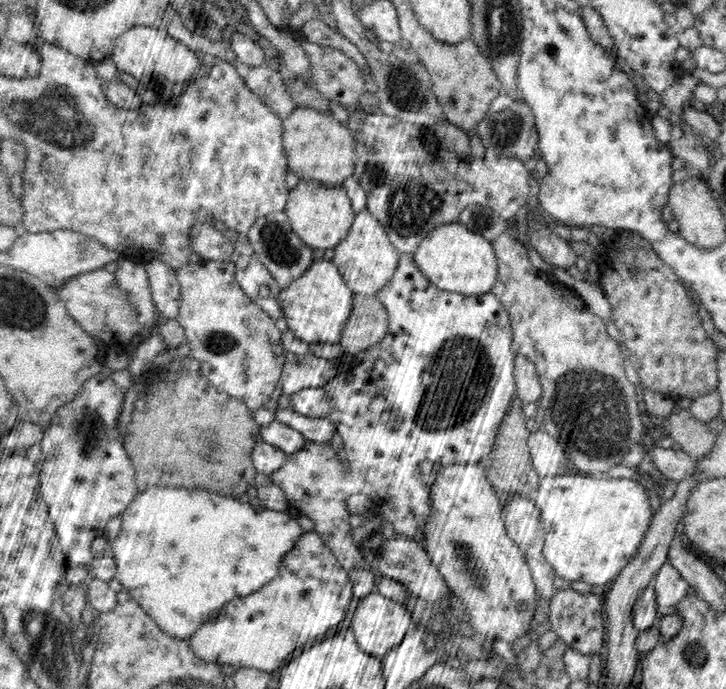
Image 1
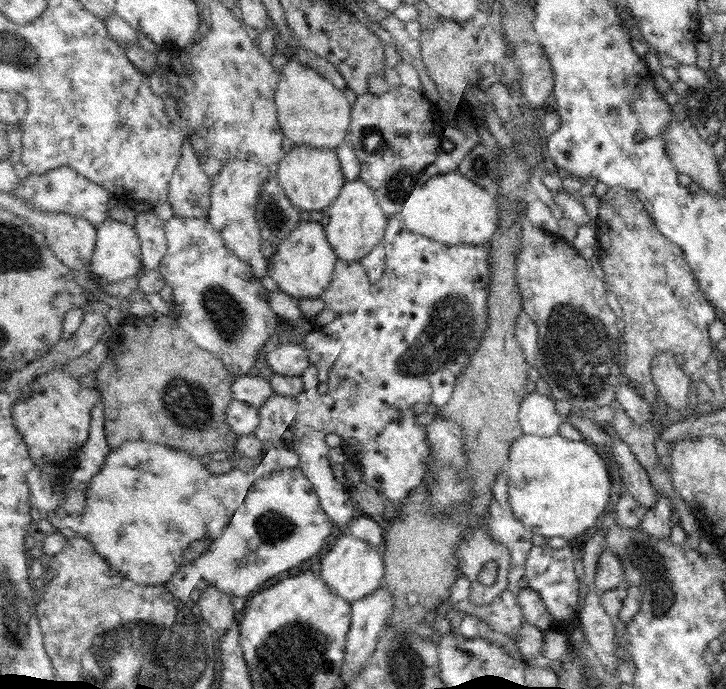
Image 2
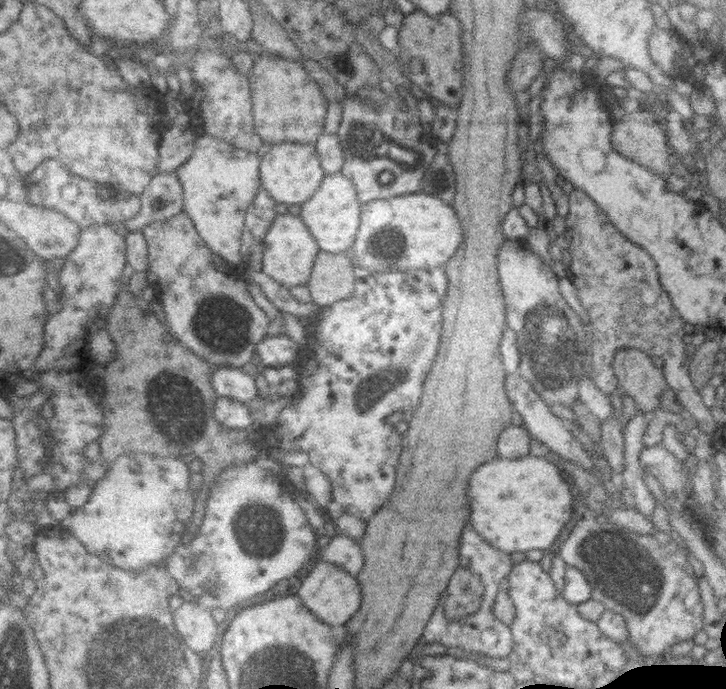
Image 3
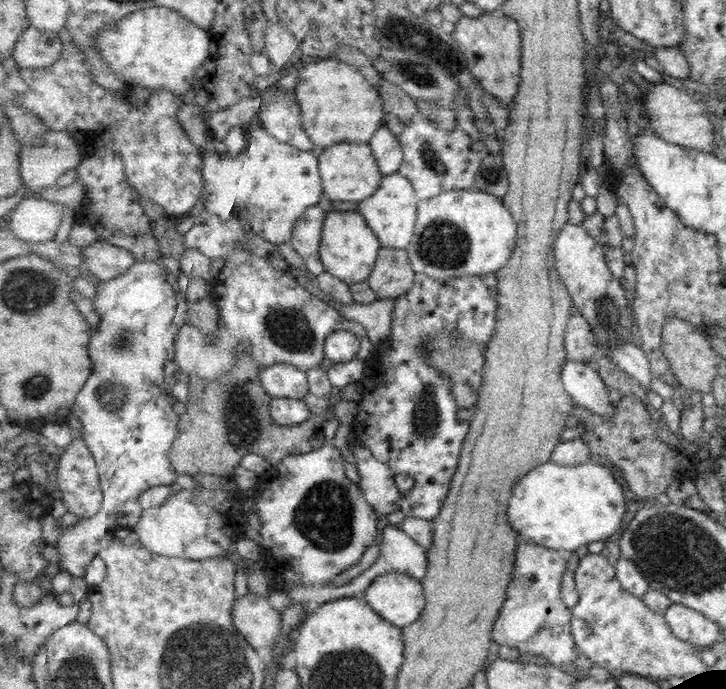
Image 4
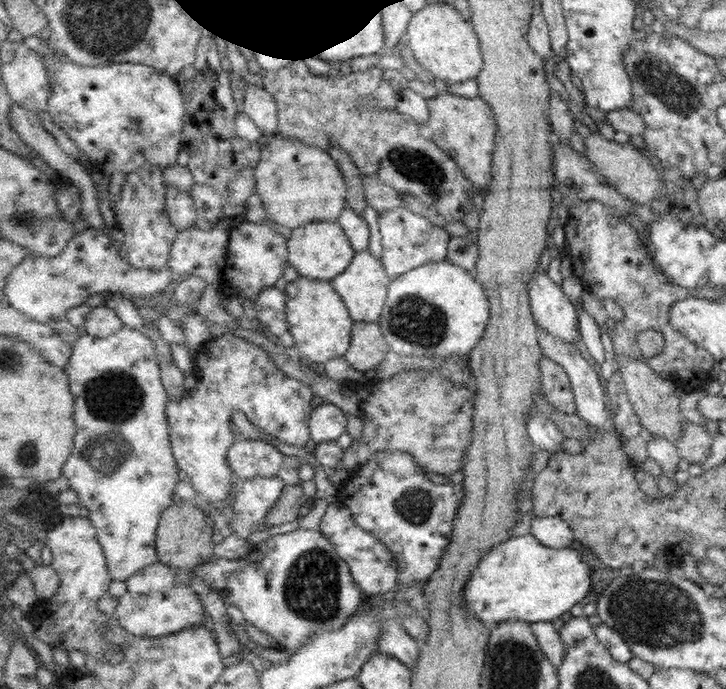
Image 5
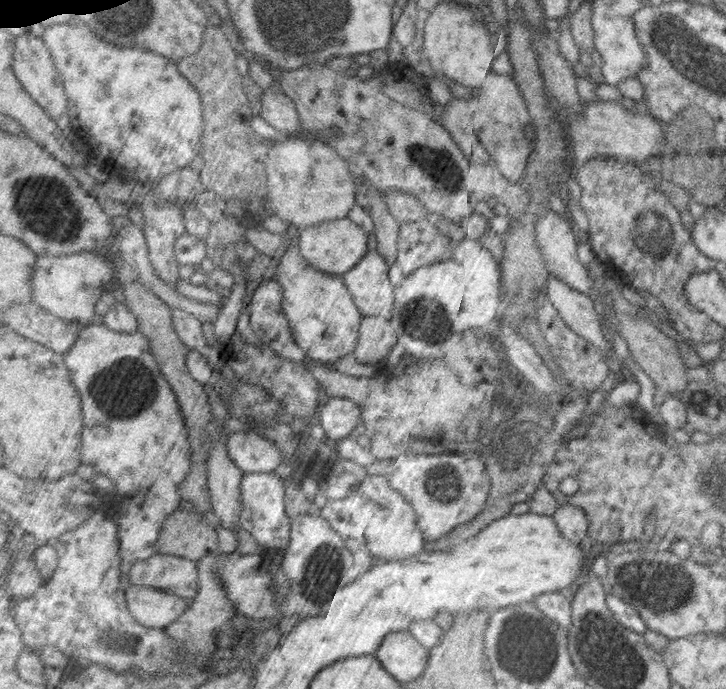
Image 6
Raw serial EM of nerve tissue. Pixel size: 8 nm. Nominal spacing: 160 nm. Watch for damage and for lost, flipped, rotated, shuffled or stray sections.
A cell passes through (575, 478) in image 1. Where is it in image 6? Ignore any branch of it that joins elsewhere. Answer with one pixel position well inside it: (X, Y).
(515, 559)

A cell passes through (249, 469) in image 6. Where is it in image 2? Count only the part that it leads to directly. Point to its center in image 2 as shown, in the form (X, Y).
(251, 389)

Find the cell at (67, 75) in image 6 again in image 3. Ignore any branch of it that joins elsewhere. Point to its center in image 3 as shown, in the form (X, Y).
(119, 9)

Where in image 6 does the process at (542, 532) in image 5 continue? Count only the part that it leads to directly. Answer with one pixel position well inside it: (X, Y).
(574, 524)

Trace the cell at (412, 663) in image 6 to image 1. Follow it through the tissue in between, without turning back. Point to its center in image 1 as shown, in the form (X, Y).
(381, 626)

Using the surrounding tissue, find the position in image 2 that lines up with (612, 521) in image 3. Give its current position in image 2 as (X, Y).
(635, 510)

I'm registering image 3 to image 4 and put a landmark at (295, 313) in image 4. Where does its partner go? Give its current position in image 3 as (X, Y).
(236, 314)

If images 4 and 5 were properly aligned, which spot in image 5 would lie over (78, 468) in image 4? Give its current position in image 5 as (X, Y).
(68, 527)

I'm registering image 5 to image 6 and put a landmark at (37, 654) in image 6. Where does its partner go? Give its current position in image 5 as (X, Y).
(33, 664)

